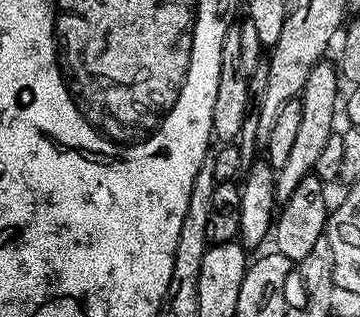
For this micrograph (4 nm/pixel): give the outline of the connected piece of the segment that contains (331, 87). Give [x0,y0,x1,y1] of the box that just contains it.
[275,62,339,202]

